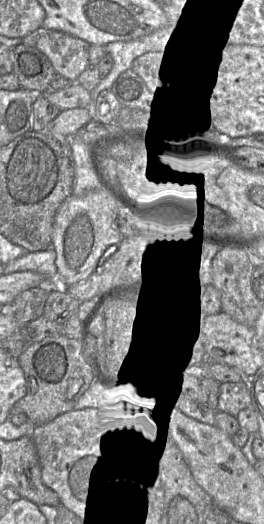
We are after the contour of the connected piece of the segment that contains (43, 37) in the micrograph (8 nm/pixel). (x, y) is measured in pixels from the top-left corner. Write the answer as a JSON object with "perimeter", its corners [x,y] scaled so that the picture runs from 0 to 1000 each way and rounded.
{"perimeter":[[[152,52],[83,73],[83,82],[159,99],[197,120],[208,137],[288,158],[303,141],[341,124],[345,84],[265,65]]]}

